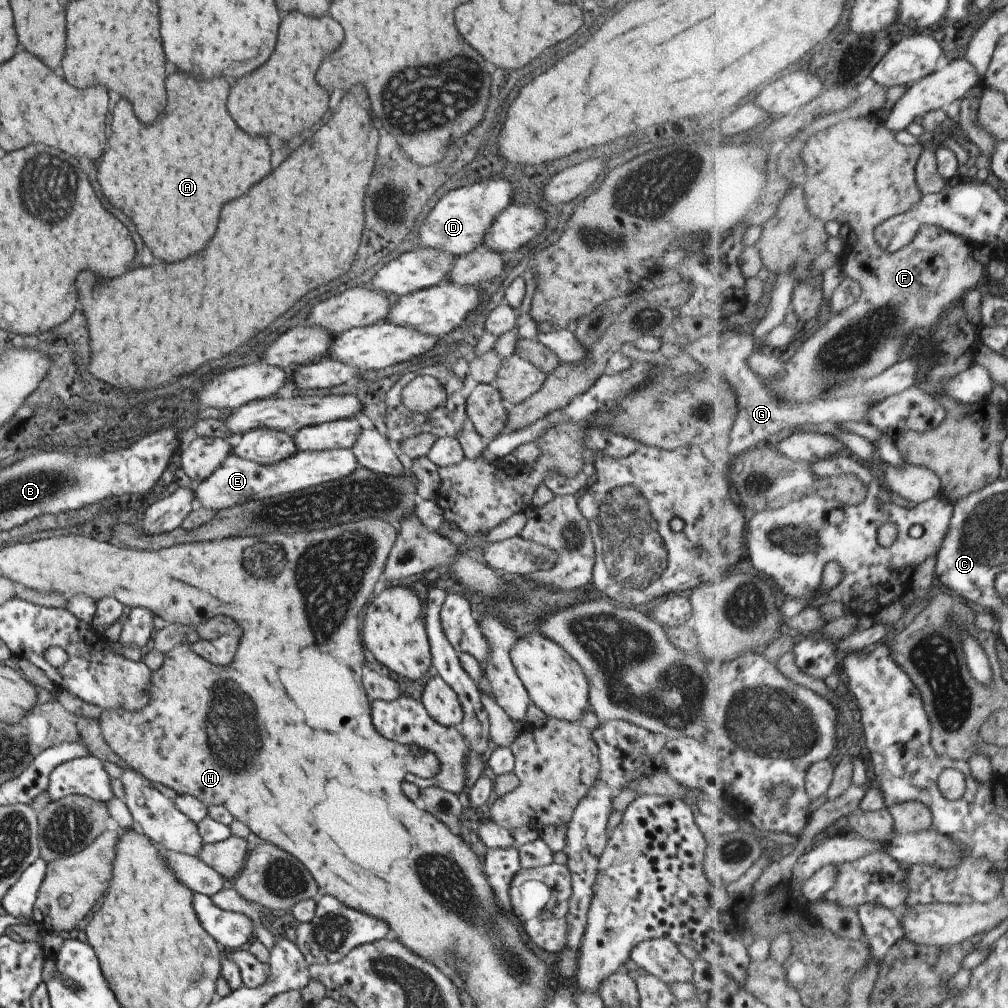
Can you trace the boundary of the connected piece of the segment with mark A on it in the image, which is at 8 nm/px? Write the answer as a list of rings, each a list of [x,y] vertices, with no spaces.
[[[172,74],[166,82],[168,108],[150,126],[136,120],[128,100],[116,104],[110,146],[122,150],[102,156],[98,182],[110,204],[132,218],[148,248],[154,230],[162,230],[166,244],[160,250],[152,248],[152,254],[164,262],[178,262],[206,248],[226,202],[270,174],[270,146],[264,138],[252,138],[236,126],[226,110],[230,84],[224,78],[198,82],[186,74]]]

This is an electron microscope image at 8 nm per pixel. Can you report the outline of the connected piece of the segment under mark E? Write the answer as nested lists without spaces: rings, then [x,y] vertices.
[[[336,448],[326,451],[297,451],[294,456],[274,462],[260,464],[246,458],[240,458],[230,452],[224,462],[199,484],[195,484],[196,505],[220,510],[244,504],[249,500],[266,500],[283,494],[298,493],[301,490],[325,485],[350,476],[359,466],[352,449]]]

